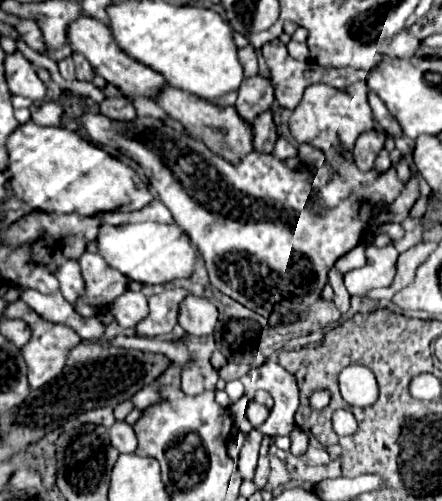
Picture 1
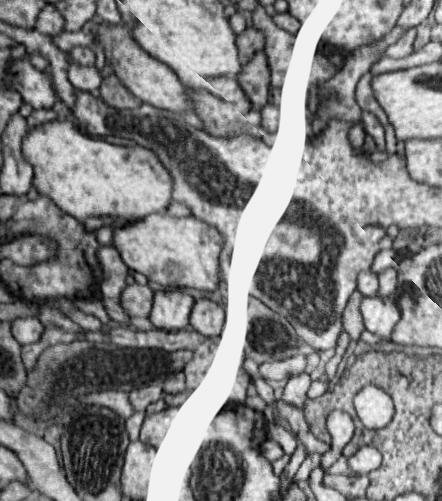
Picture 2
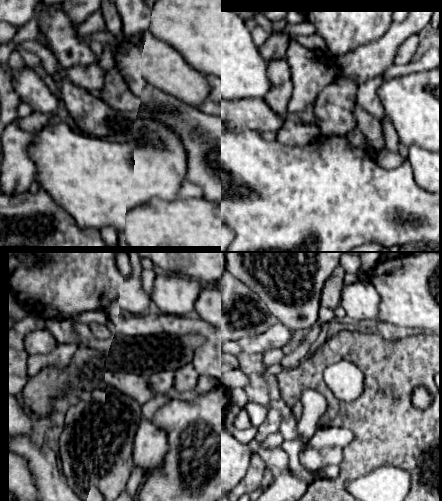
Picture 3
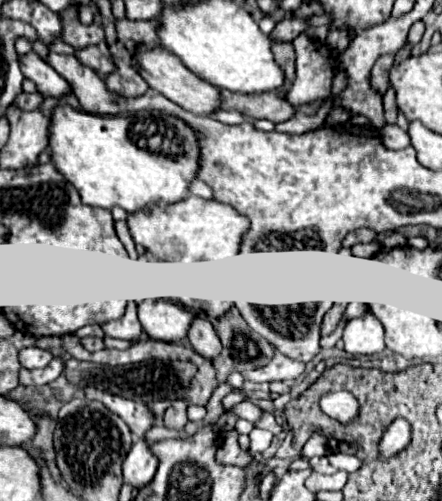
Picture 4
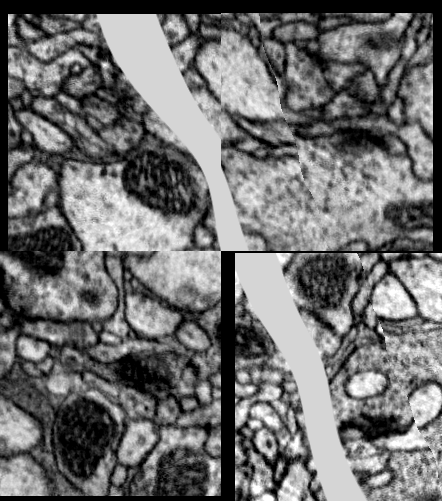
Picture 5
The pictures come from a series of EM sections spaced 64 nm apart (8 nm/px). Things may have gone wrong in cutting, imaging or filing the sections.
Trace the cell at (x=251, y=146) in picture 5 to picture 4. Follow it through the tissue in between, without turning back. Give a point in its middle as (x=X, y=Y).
(x=231, y=118)

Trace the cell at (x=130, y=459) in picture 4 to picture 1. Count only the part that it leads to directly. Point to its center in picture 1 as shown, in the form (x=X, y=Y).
(x=136, y=492)

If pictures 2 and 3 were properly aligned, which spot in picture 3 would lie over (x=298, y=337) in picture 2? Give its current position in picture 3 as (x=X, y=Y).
(x=273, y=314)

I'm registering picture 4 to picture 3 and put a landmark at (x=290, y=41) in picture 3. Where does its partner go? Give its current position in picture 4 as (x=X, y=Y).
(x=293, y=32)

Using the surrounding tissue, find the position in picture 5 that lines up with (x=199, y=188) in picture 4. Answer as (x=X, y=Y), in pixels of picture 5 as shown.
(x=193, y=235)

